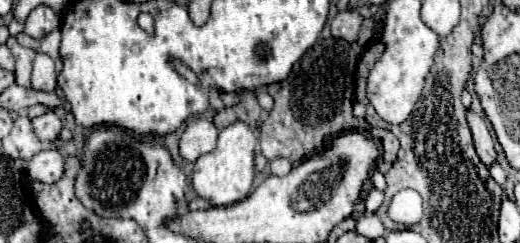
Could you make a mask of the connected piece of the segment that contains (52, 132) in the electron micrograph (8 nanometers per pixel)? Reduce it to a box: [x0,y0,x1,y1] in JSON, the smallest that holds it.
[31,110,63,142]

